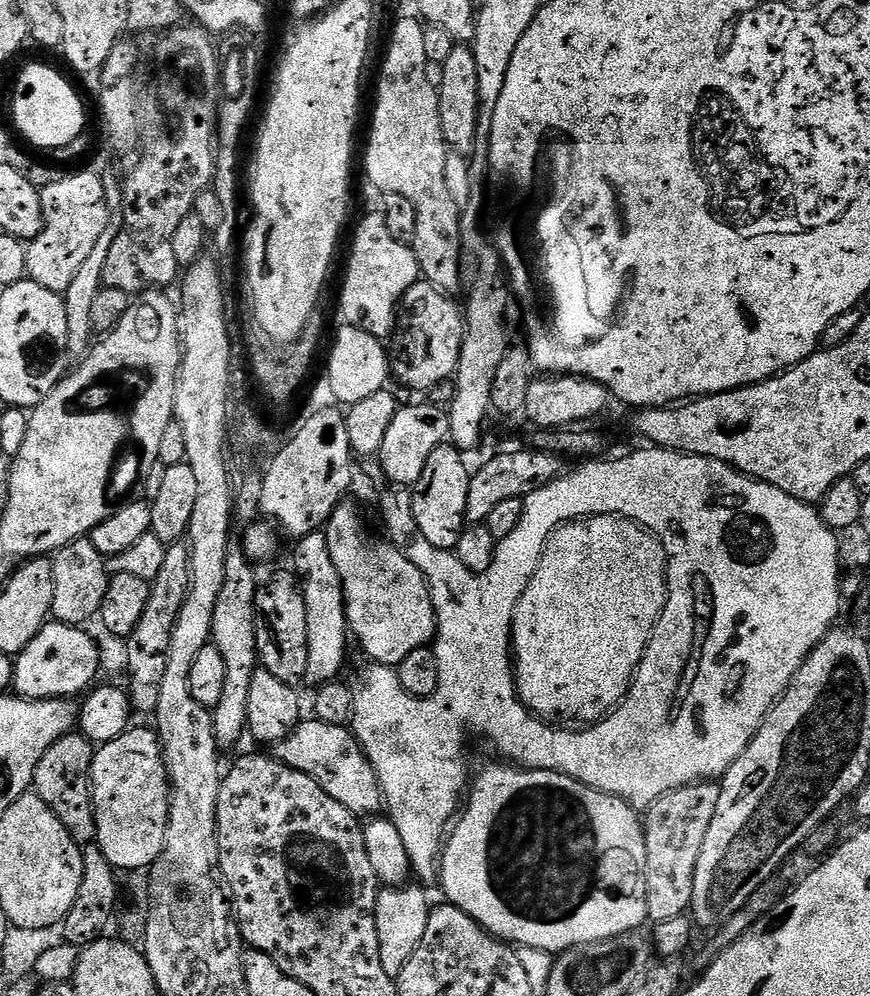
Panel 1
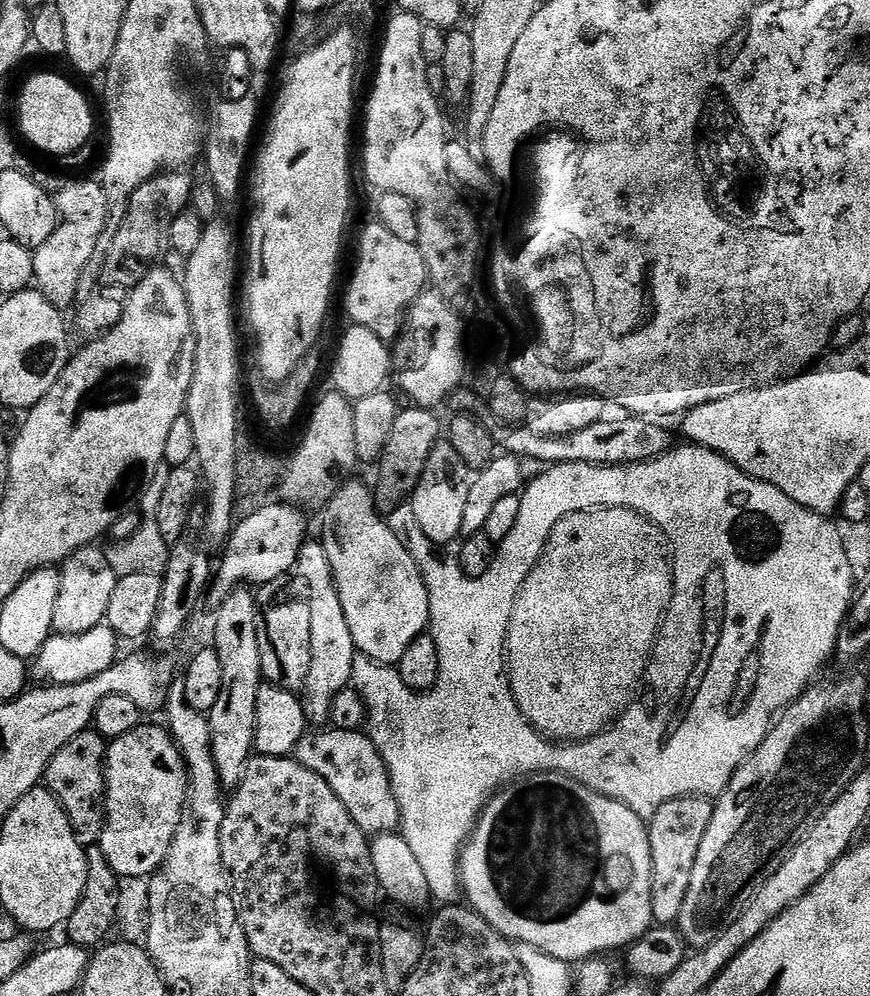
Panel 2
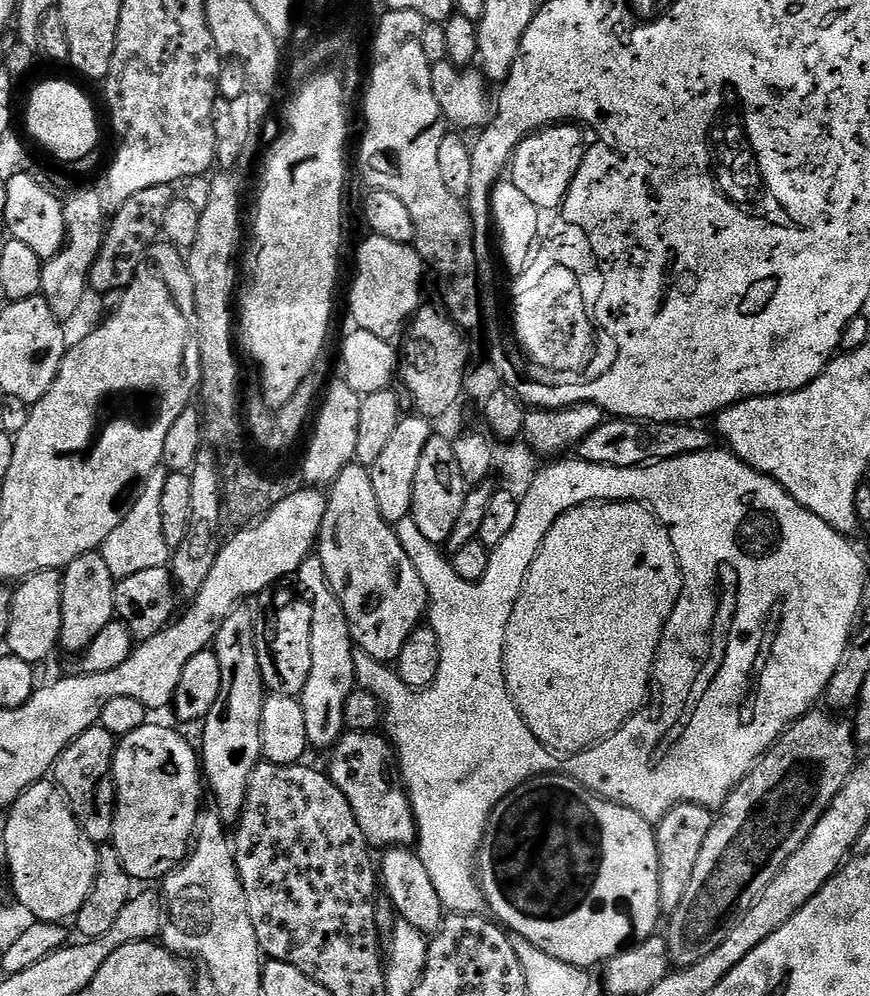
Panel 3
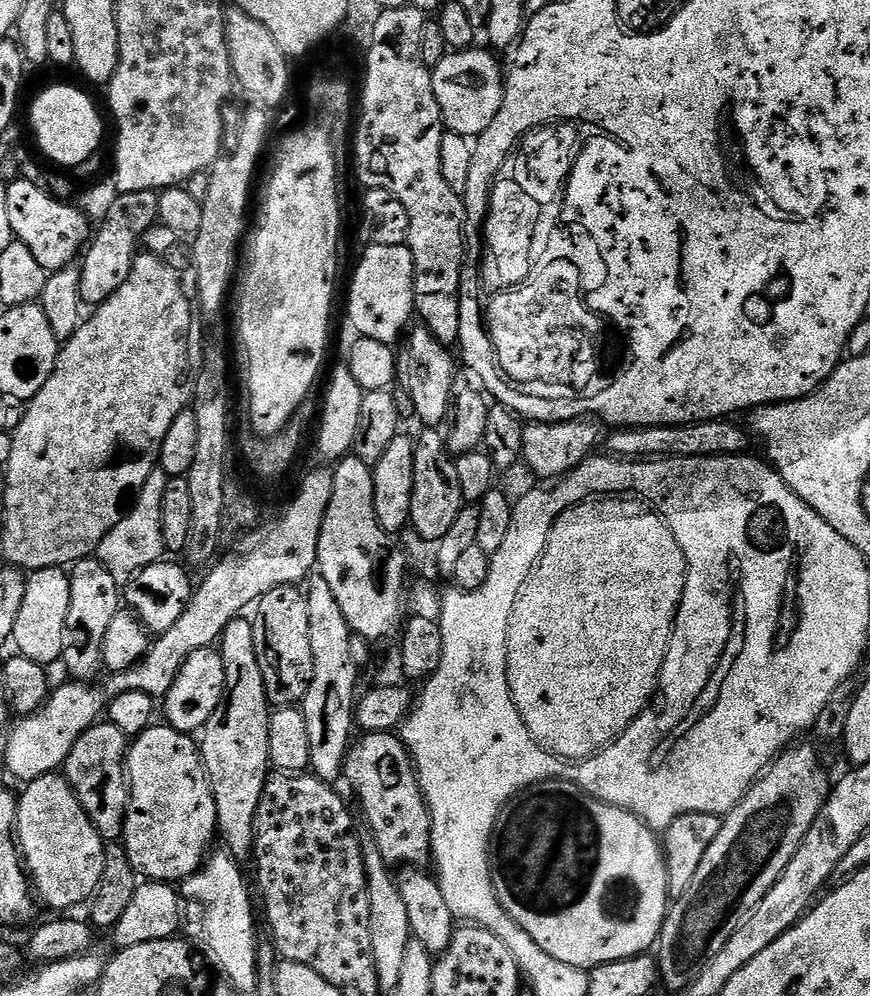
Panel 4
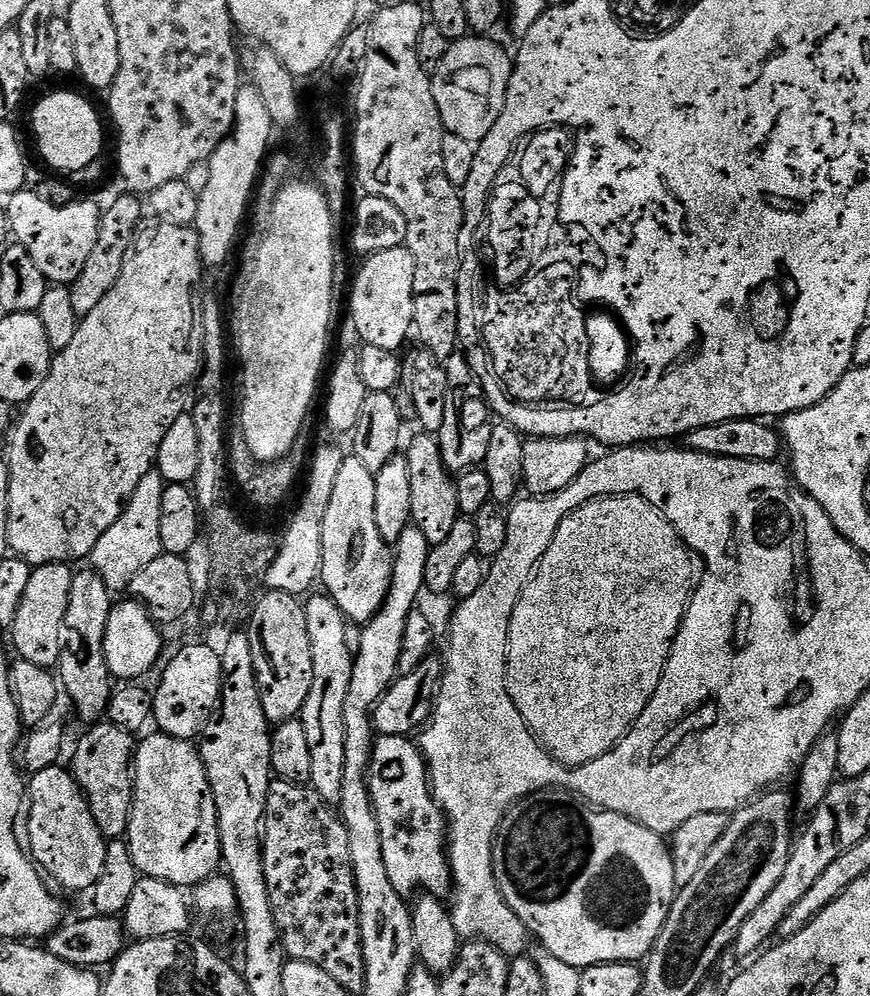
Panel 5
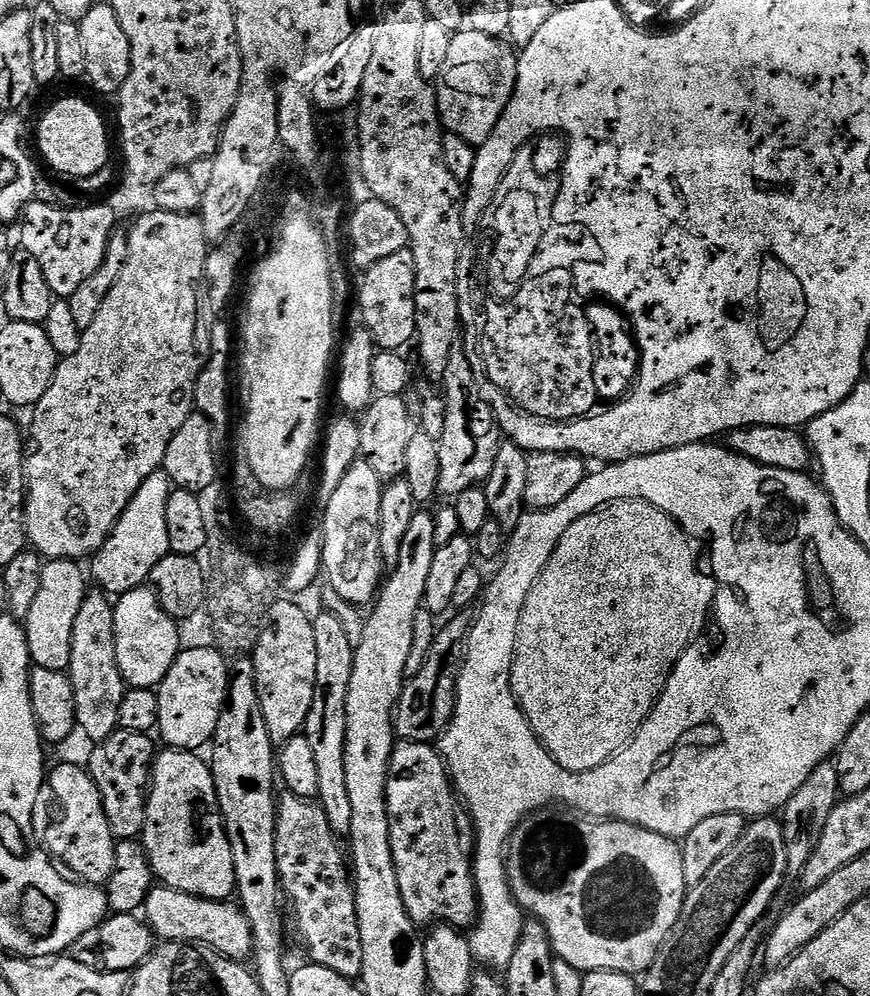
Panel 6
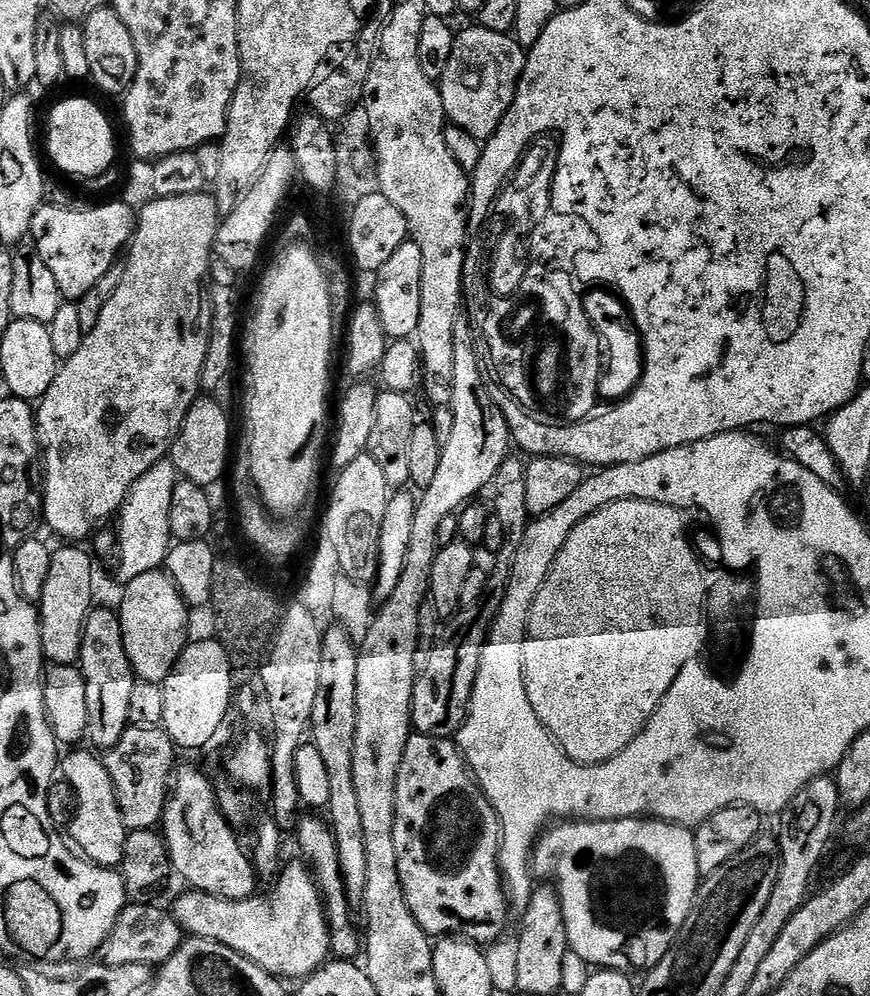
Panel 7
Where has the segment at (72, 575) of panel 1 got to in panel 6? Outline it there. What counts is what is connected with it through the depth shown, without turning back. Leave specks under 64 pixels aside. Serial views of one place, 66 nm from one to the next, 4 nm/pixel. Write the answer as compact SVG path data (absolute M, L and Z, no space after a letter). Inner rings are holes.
M85 595L82 610L78 610L78 618L74 618L72 653L67 670L69 678L72 679L79 731L81 733L84 731L92 742L104 740L117 731L120 723L118 706L122 706L122 698L126 691L126 685L116 661L114 604L107 595L99 595Z

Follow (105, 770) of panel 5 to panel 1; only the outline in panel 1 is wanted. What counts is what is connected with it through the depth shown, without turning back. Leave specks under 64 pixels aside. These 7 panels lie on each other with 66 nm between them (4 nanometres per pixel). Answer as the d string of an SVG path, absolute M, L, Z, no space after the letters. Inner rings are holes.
M73 730L42 754L32 779L36 796L58 814L58 822L70 830L70 838L81 846L93 843L96 838L96 819L92 809L92 763L95 757L96 748L92 741Z

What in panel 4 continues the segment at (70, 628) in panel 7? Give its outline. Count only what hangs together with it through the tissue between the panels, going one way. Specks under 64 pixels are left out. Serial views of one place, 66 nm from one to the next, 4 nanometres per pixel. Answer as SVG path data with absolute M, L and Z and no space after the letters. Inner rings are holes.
M63 567L38 568L28 576L26 594L18 609L18 622L14 622L11 643L16 644L19 655L45 666L59 661L64 654L66 614L70 614L70 575Z

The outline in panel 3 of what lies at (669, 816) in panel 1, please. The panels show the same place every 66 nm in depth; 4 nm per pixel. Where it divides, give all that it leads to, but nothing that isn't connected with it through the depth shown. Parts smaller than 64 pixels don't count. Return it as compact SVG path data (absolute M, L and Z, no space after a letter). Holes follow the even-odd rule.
M679 804L674 806L661 820L655 821L656 845L658 846L658 902L661 913L670 914L678 910L682 897L690 886L690 878L694 875L694 866L698 866L698 857L702 854L702 846L706 842L706 834L710 834L714 812L701 804Z

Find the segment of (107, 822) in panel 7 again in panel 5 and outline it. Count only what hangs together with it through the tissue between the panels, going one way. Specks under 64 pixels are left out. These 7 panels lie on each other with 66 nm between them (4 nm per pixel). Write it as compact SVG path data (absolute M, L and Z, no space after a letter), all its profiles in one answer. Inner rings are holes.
M60 767L44 768L31 777L33 780L30 780L30 807L26 812L26 824L28 820L26 844L30 849L33 861L53 881L56 879L62 887L69 888L72 892L84 892L87 888L89 891L95 889L97 882L102 878L108 857L109 841L96 821L92 807L88 804L88 798L79 781L67 767Z

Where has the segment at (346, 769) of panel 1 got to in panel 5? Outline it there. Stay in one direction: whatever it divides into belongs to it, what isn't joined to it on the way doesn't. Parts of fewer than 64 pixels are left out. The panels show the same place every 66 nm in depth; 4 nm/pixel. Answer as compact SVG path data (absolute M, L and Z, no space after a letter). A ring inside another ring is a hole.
M380 736L375 741L368 792L372 795L372 808L376 811L382 834L382 856L386 858L386 872L400 895L408 898L411 892L447 897L453 891L453 872L450 859L450 824L444 809L433 795L428 762L415 739L406 736Z

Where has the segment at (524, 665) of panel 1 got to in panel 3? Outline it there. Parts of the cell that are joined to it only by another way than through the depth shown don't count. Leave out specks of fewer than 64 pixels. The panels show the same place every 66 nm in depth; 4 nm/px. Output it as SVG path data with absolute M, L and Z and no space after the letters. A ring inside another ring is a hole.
M597 502L582 504L572 508L550 526L550 534L542 542L534 562L524 579L522 590L518 594L518 602L514 602L514 610L510 614L510 622L506 626L504 639L504 677L508 692L512 695L514 706L522 714L526 726L552 752L557 754L575 754L594 747L607 736L613 736L629 718L645 707L650 685L653 683L652 670L656 666L656 652L660 648L660 639L664 633L666 622L674 610L684 585L684 575L674 550L674 542L669 529L665 528L653 509L635 502Z

